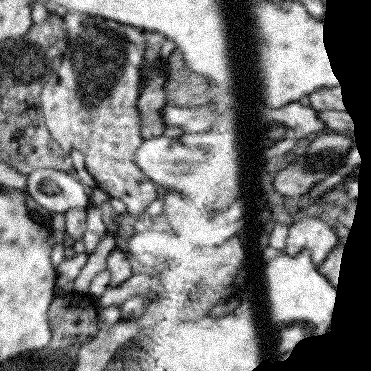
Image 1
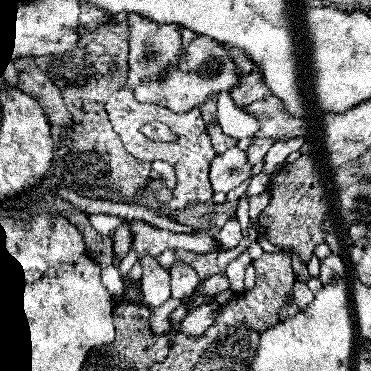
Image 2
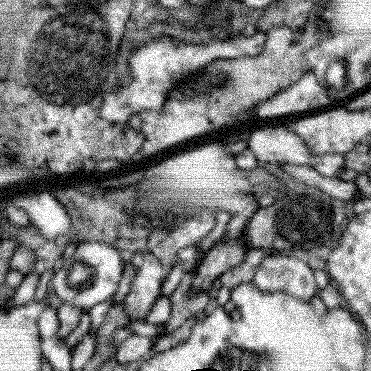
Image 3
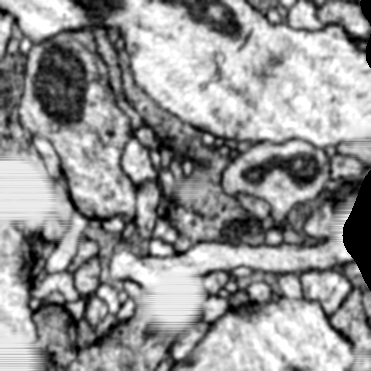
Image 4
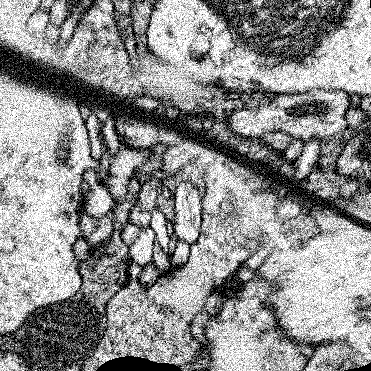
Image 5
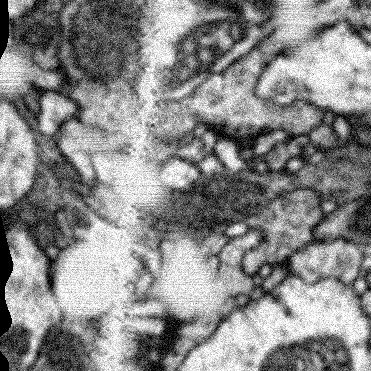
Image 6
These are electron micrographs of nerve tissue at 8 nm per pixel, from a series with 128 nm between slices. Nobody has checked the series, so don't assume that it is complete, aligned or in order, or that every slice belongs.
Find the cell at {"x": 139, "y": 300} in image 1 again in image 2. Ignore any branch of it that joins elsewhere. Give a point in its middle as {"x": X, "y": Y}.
{"x": 199, "y": 321}

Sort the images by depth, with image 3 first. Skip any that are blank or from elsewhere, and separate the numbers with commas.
3, 6, 2, 1, 4, 5

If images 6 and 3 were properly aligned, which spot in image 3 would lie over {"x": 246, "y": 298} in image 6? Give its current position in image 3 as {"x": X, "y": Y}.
{"x": 205, "y": 299}

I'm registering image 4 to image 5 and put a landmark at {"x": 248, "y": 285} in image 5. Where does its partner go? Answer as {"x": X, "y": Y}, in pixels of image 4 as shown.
{"x": 210, "y": 322}

